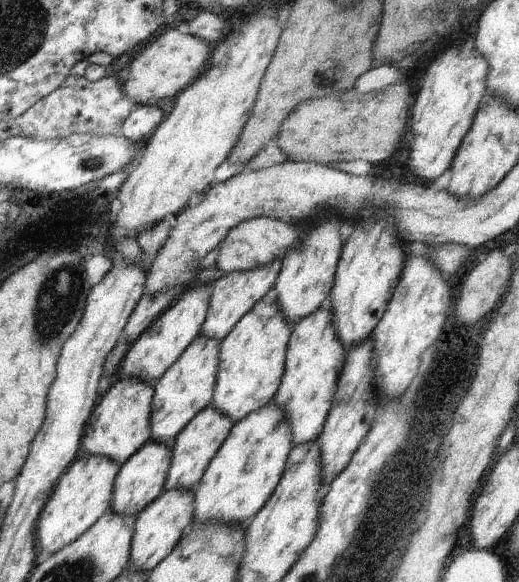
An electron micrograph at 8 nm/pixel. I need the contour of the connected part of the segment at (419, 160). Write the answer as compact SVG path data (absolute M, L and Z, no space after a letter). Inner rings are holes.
M472 43L468 46L450 46L428 64L424 82L409 108L408 122L413 138L408 143L408 168L414 174L416 183L429 185L451 165L484 96L487 70L485 58L472 48Z

